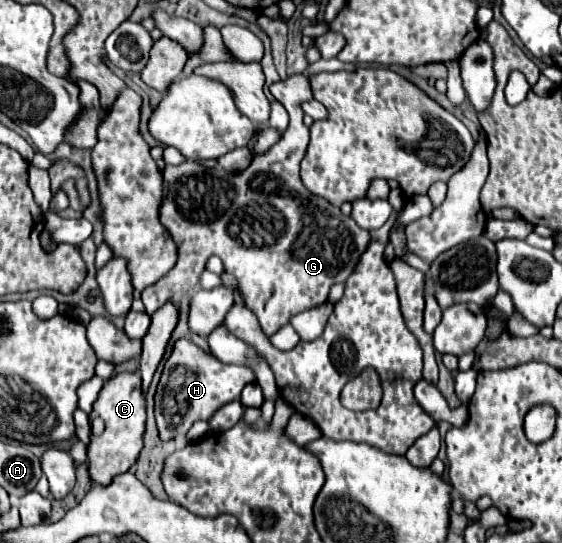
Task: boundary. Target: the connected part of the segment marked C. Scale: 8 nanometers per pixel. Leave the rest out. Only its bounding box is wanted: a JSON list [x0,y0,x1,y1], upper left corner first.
[87,373,145,485]

